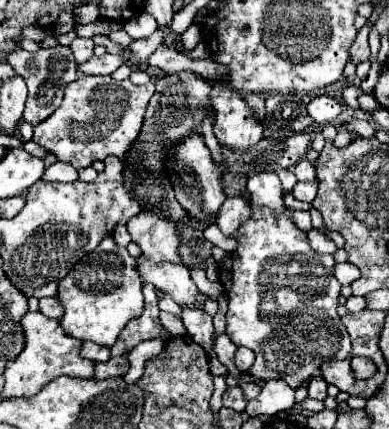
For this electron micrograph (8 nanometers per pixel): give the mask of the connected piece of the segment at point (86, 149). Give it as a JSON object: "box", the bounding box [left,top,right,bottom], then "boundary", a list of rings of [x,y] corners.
{"box":[32,75,152,169],"boundary":[[[78,75],[78,79],[68,83],[64,89],[60,107],[34,127],[32,141],[56,155],[58,161],[70,163],[74,169],[88,167],[92,161],[104,161],[108,155],[124,157],[142,127],[144,109],[152,93],[152,83],[134,85],[130,79],[126,79],[124,89],[124,83],[114,81],[112,77]]]}

